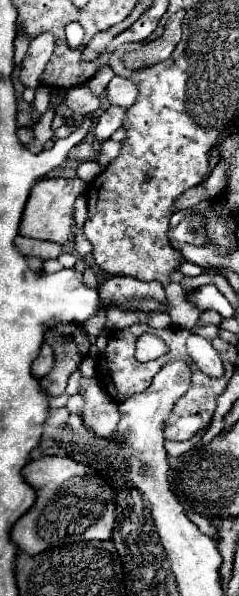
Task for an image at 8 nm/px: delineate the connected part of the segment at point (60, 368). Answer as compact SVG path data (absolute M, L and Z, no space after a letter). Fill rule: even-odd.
M56 324L54 328L46 330L44 342L48 342L54 350L54 368L42 378L42 386L52 396L60 396L70 374L88 354L88 334L80 324Z

